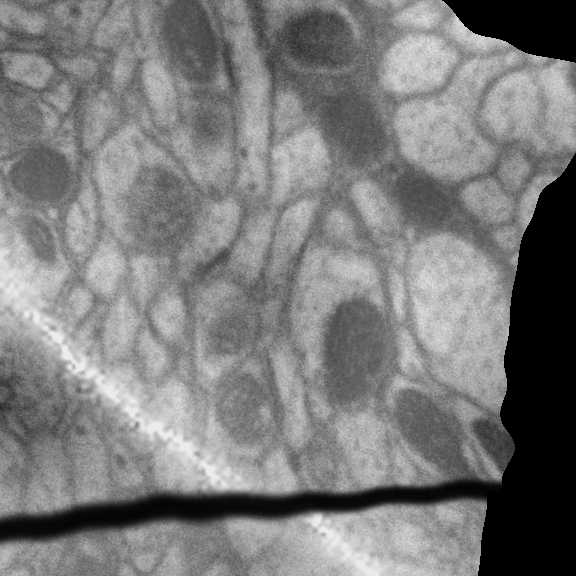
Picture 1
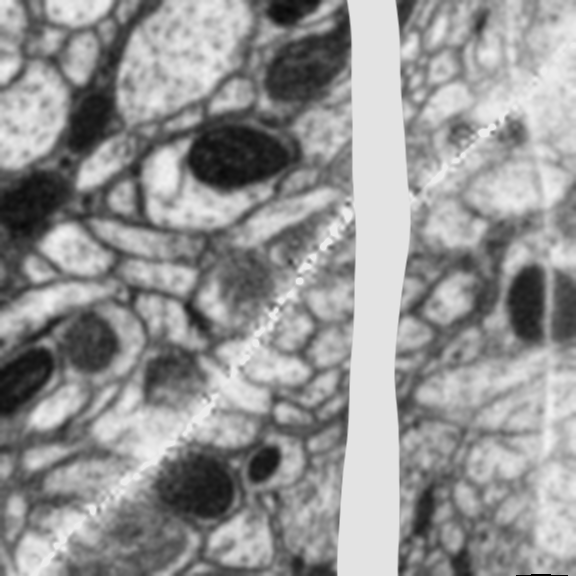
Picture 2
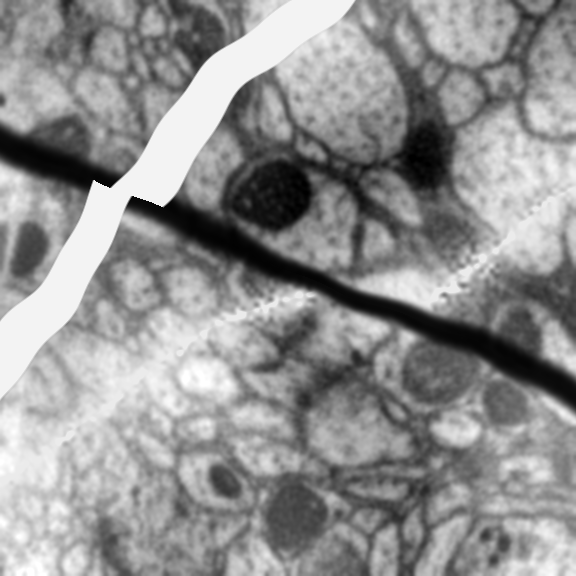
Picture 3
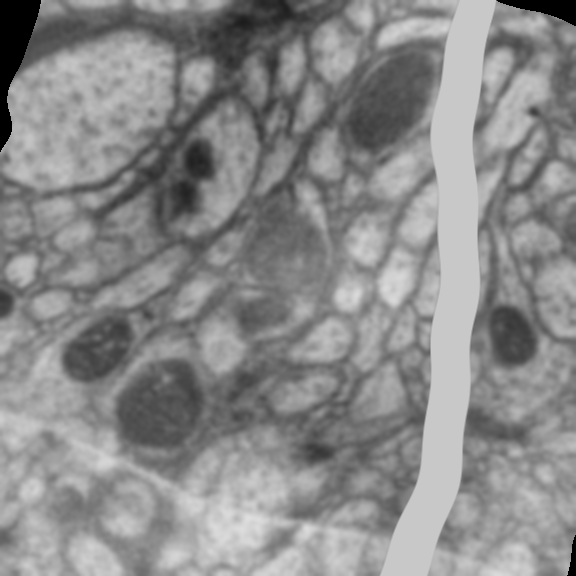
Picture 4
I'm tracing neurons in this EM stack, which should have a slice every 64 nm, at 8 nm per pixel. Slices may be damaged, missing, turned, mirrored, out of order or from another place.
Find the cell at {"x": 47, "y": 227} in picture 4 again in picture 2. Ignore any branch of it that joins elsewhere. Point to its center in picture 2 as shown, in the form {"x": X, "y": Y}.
{"x": 235, "y": 97}

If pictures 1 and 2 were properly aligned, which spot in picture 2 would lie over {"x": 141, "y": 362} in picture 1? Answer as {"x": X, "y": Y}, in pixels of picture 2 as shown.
{"x": 311, "y": 340}

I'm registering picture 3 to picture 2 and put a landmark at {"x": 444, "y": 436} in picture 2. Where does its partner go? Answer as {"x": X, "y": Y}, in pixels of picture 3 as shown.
{"x": 91, "y": 445}

